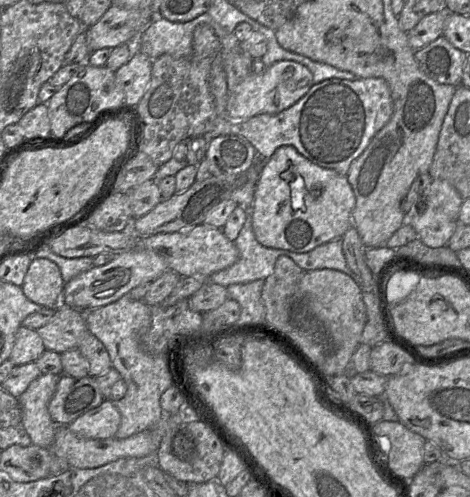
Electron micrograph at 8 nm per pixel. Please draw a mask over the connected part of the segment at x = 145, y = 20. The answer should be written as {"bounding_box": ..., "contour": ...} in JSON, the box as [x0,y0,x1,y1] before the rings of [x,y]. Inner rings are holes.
{"bounding_box":[86,4,153,52],"contour":[[[112,4],[98,22],[86,30],[90,52],[126,44],[153,20],[151,9],[131,9]]]}

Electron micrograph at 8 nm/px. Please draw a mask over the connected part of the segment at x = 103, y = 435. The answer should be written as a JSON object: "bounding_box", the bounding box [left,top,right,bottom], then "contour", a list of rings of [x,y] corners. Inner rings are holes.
{"bounding_box":[67,399,121,439],"contour":[[[105,399],[99,406],[87,411],[67,427],[74,434],[90,439],[108,439],[116,435],[121,422],[115,404]]]}

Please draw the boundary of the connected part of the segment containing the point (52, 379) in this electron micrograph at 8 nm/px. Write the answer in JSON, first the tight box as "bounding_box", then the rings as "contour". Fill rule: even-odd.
{"bounding_box":[17,374,60,448],"contour":[[[41,374],[17,398],[21,407],[22,421],[33,445],[51,448],[57,425],[48,412],[60,375]]]}

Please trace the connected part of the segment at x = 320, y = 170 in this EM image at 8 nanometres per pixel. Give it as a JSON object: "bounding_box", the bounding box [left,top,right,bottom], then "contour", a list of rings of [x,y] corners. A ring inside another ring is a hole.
{"bounding_box":[249,146,355,253],"contour":[[[281,146],[261,167],[249,212],[255,238],[261,245],[306,253],[343,237],[353,226],[355,203],[346,175],[318,166],[293,146]]]}

